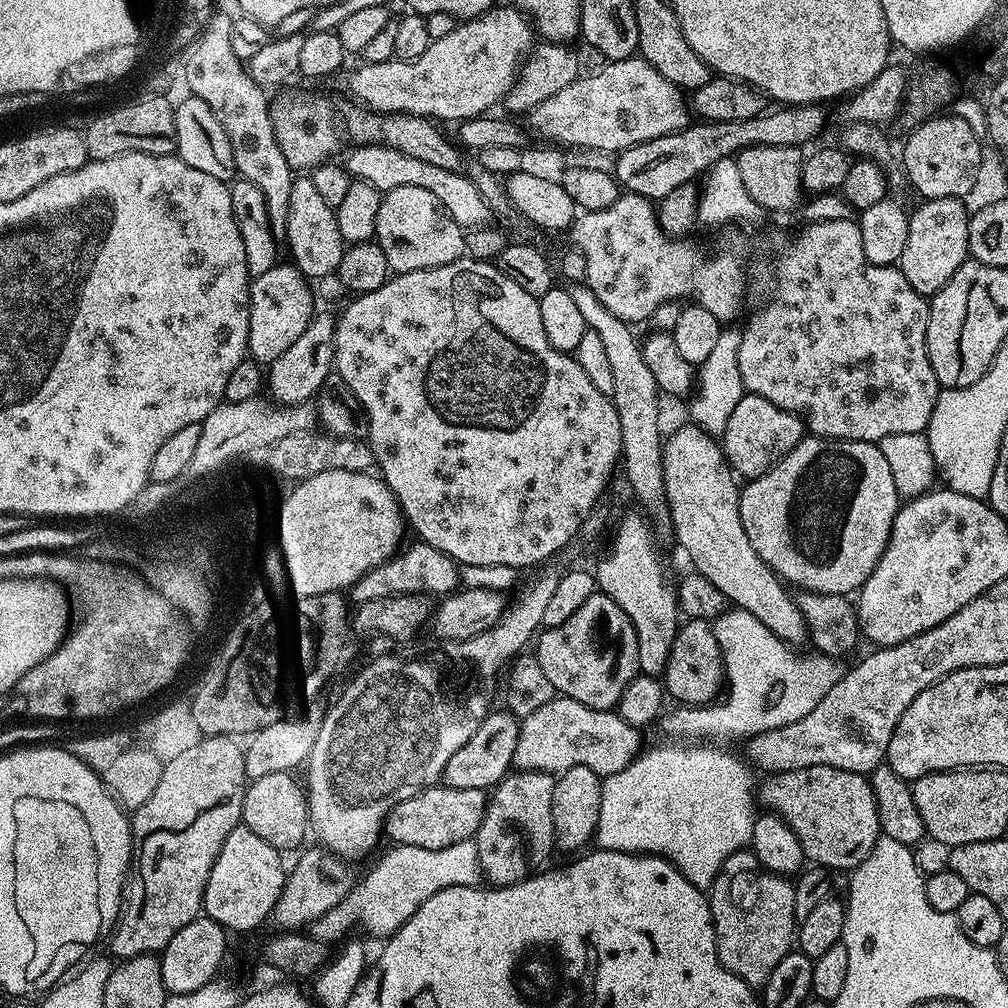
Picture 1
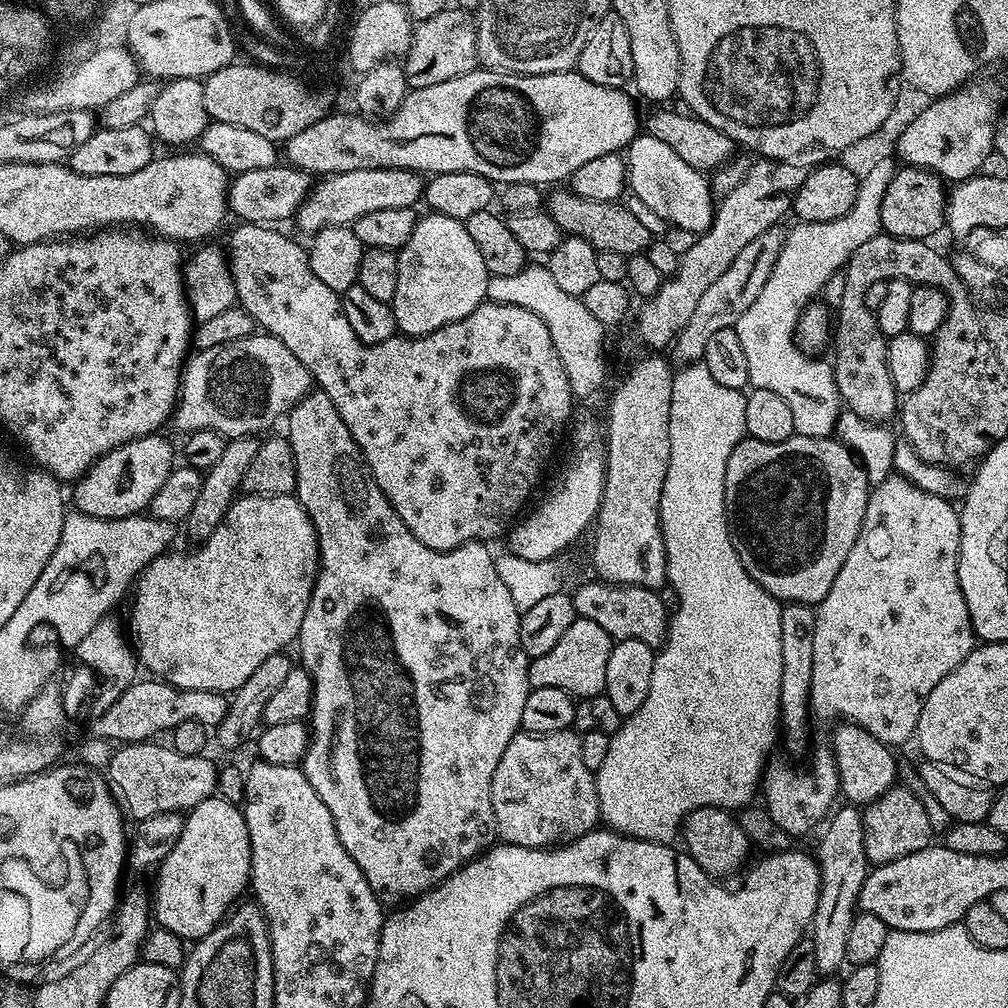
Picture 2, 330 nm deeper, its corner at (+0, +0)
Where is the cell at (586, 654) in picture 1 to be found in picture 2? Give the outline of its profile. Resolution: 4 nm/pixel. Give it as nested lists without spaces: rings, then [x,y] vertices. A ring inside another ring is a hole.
[[[577,618],[547,654],[531,657],[528,665],[529,685],[532,688],[554,686],[558,690],[566,690],[574,698],[601,695],[606,682],[606,662],[613,643],[612,636],[606,634],[598,622]]]

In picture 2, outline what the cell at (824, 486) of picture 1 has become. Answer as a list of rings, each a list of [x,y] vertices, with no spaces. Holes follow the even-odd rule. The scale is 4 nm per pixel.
[[[795,435],[773,444],[751,438],[739,440],[726,462],[724,509],[728,511],[728,530],[742,566],[775,600],[820,604],[830,594],[830,586],[834,586],[834,578],[838,578],[838,570],[842,570],[842,562],[846,562],[846,554],[850,554],[850,546],[854,546],[862,530],[869,491],[863,464],[839,439]]]

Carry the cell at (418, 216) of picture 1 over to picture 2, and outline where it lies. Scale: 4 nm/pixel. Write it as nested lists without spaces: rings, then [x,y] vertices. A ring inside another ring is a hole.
[[[433,211],[427,215],[417,219],[414,234],[410,234],[396,258],[398,287],[391,306],[396,327],[406,336],[425,336],[466,318],[466,314],[485,303],[488,294],[486,262],[482,262],[482,253],[464,221]]]

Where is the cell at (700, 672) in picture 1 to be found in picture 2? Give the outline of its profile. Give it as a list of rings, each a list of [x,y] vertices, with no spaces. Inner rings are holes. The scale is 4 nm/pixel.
[[[592,578],[589,584],[582,585],[577,592],[573,591],[571,598],[577,617],[581,620],[598,622],[598,626],[602,626],[602,630],[606,630],[606,634],[610,634],[613,641],[637,640],[646,642],[646,646],[650,646],[654,650],[659,650],[664,645],[664,639],[668,636],[670,615],[662,606],[657,589],[630,586],[629,584],[609,584],[599,578]]]

